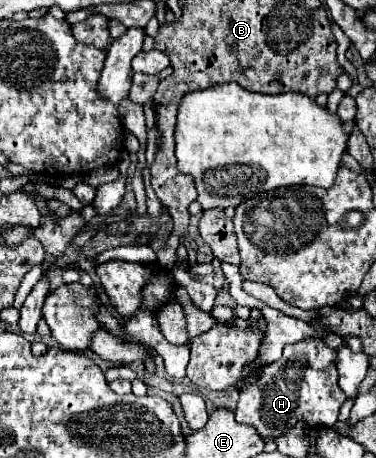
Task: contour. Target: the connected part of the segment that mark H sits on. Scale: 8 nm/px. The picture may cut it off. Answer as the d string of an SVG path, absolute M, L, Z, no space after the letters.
M304 339L284 347L284 355L276 363L264 367L256 383L240 391L234 415L238 423L256 427L262 439L278 439L296 423L302 423L306 429L334 427L344 401L346 395L338 387L336 351L322 339Z

